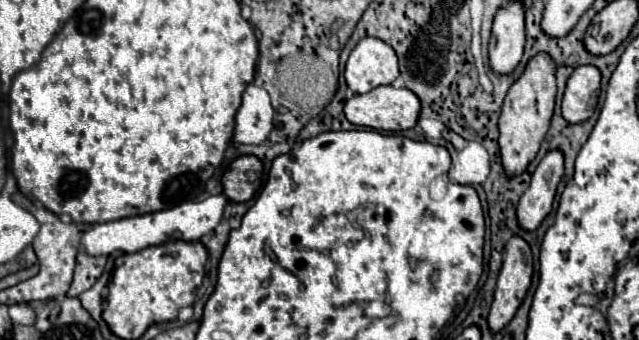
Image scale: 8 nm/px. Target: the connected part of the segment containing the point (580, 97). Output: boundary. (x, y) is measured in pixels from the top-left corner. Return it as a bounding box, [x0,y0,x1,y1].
[562,64,602,124]

